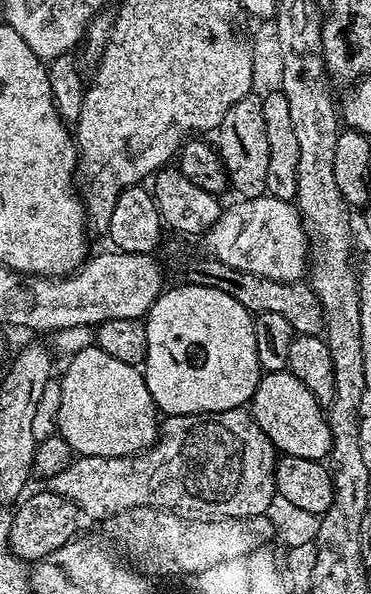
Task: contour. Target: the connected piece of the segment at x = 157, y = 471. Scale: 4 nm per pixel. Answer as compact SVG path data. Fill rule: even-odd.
M236 407L230 411L220 411L219 413L203 413L202 415L170 415L160 424L157 442L147 451L135 455L124 455L123 457L95 457L94 455L83 455L74 458L67 469L47 481L48 490L59 496L67 497L77 506L82 516L93 519L112 520L114 516L122 515L126 511L136 507L157 507L168 508L170 511L188 513L193 517L216 517L218 520L227 518L250 519L257 514L266 514L270 510L273 499L277 495L277 482L275 481L275 469L279 452L274 447L272 441L259 429L259 425L254 421L252 414L248 410Z

